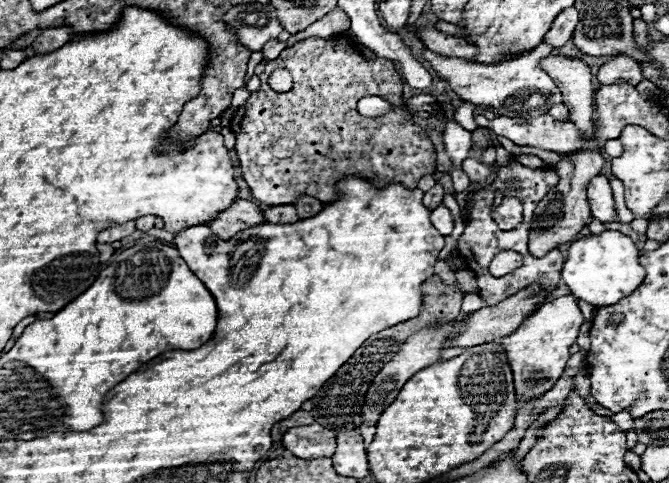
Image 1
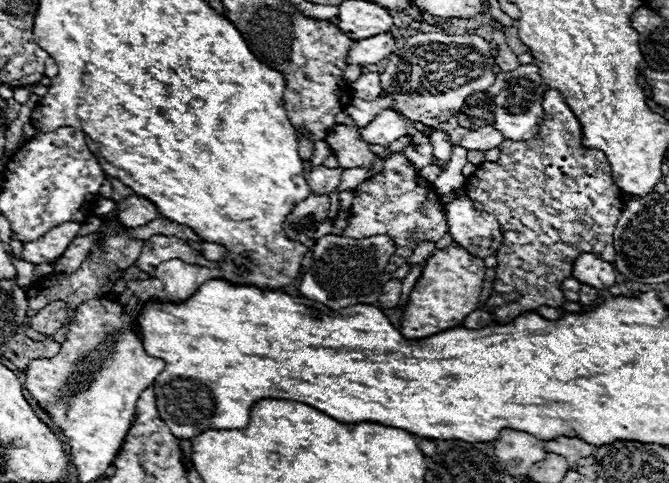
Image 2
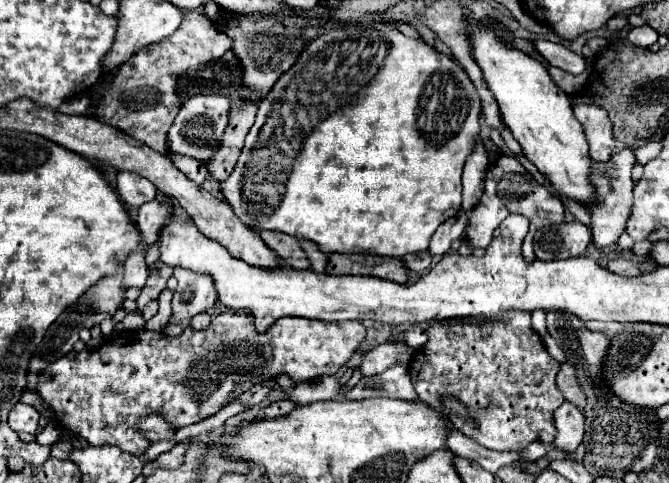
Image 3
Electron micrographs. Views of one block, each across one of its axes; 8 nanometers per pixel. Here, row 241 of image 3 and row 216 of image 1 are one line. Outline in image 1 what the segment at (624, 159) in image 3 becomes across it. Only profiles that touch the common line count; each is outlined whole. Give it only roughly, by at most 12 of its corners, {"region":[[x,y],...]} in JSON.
{"region":[[606,176],[592,178],[588,202],[592,216],[614,222],[616,212]]}

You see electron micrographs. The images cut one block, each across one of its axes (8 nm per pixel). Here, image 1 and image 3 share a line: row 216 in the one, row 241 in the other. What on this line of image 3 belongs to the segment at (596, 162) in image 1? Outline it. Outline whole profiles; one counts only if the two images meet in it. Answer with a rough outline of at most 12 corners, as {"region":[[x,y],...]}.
{"region":[[574,222],[538,228],[538,260],[584,254],[590,230]]}

